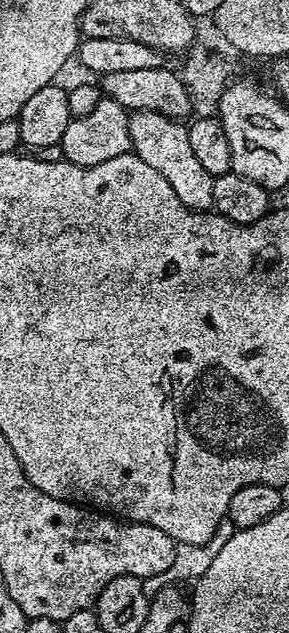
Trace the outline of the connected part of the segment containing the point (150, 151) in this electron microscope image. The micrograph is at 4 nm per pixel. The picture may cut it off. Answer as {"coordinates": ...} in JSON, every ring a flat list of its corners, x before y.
{"coordinates":[[137,110,131,114,131,149,145,160,149,168,154,168,160,176,165,176,169,188,177,192,177,200,190,210,210,211,213,207,213,184,215,178,205,172,204,166,197,161,193,147,189,145,187,126,182,121,161,116,161,112]]}

